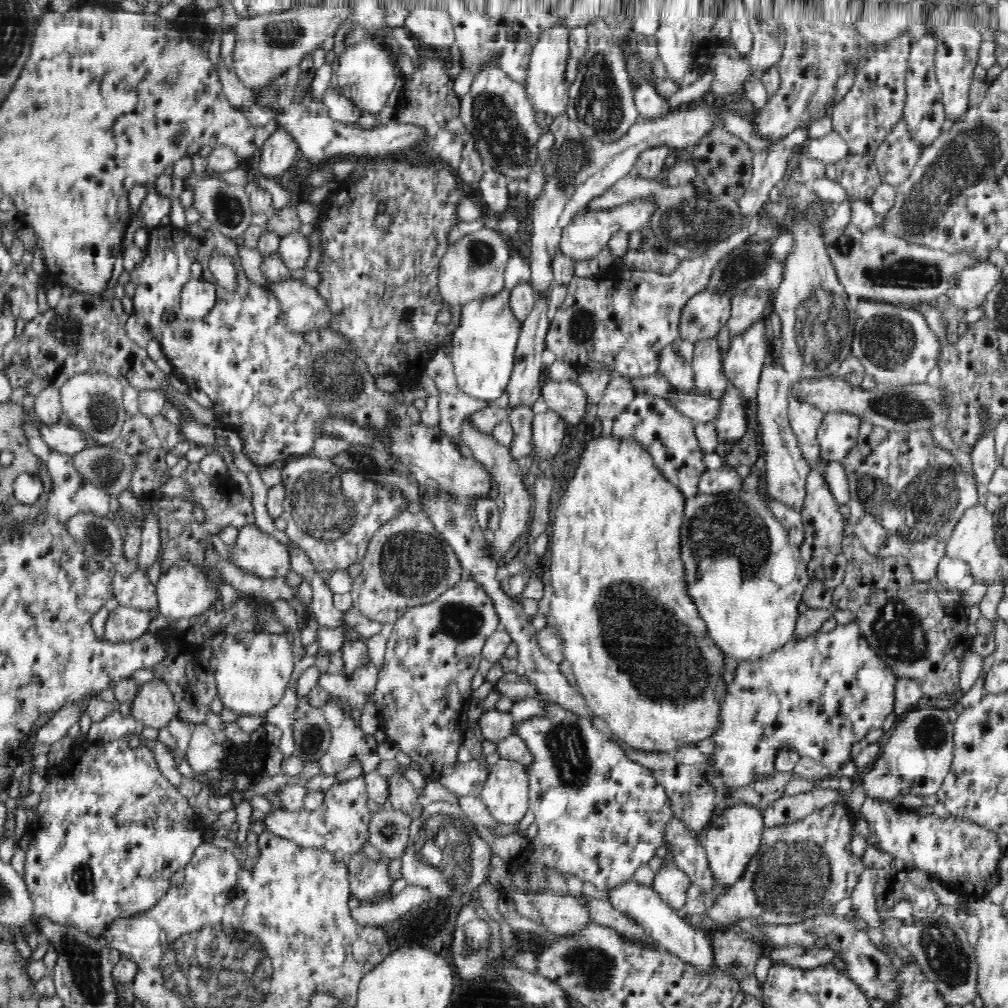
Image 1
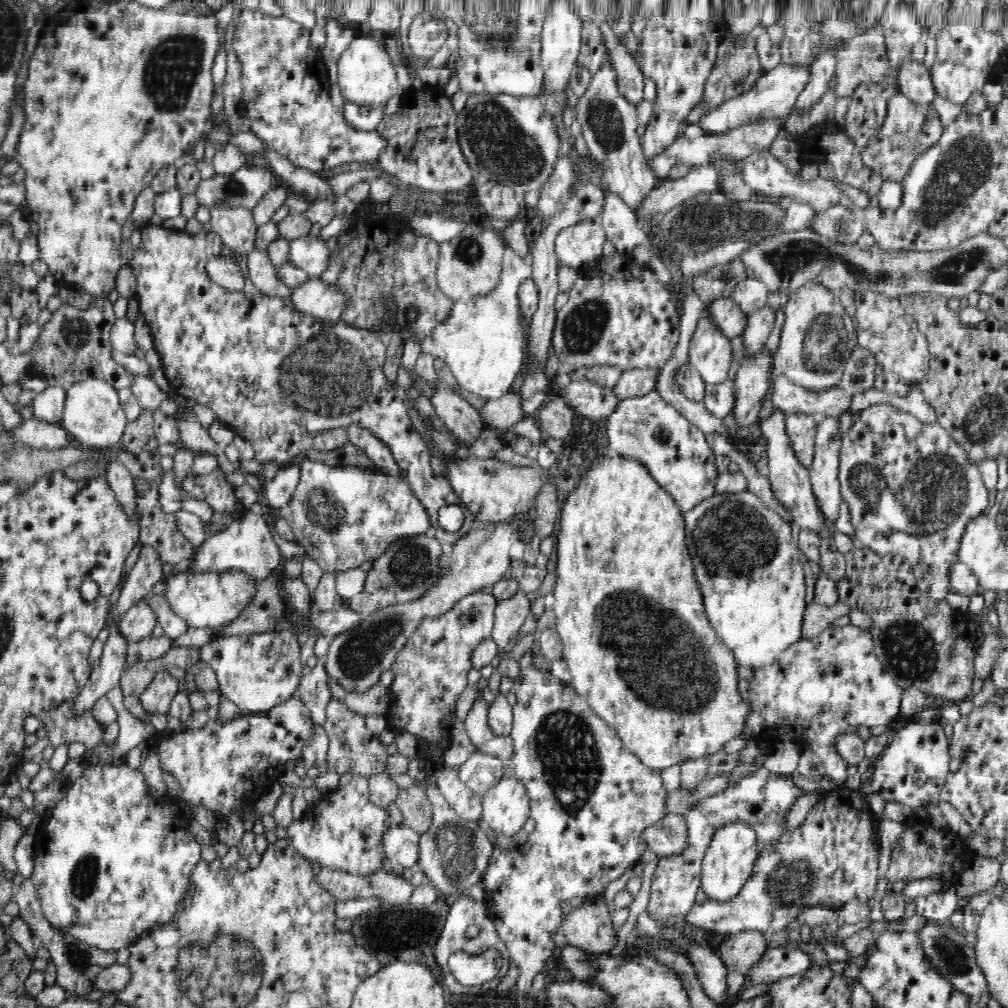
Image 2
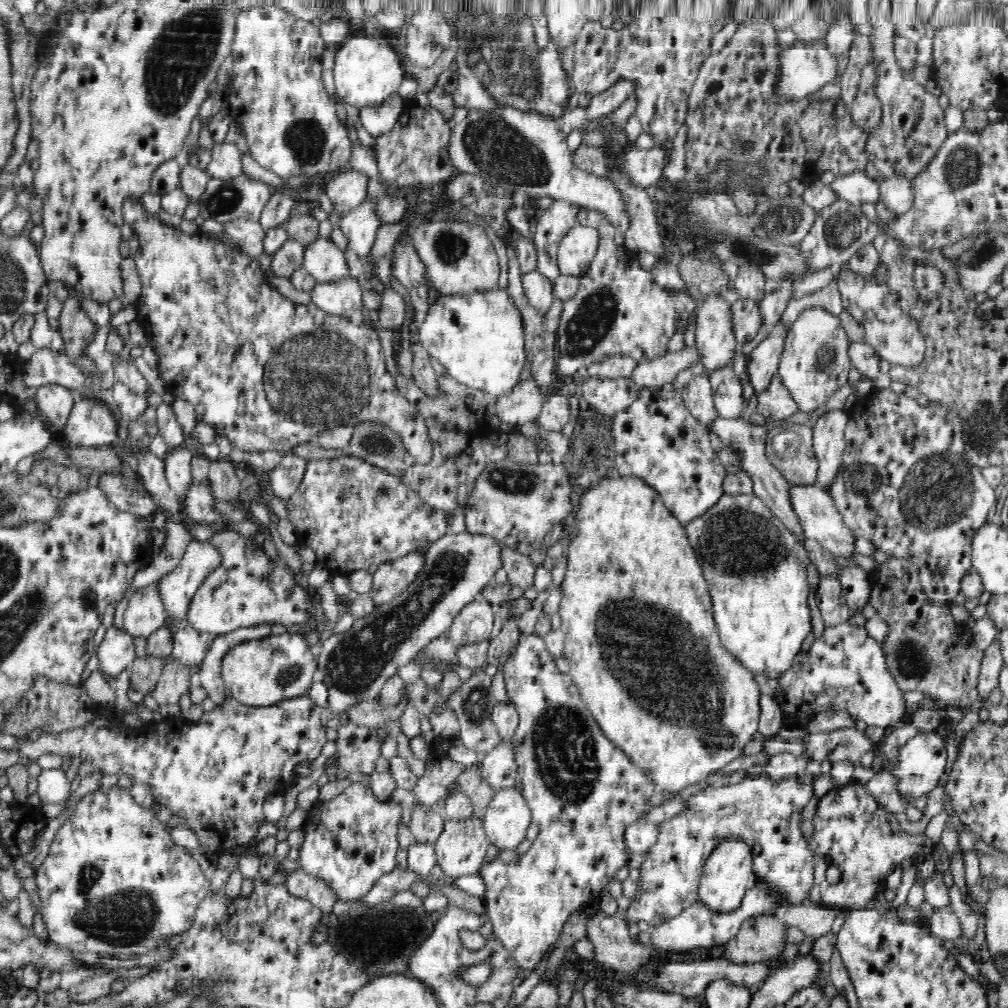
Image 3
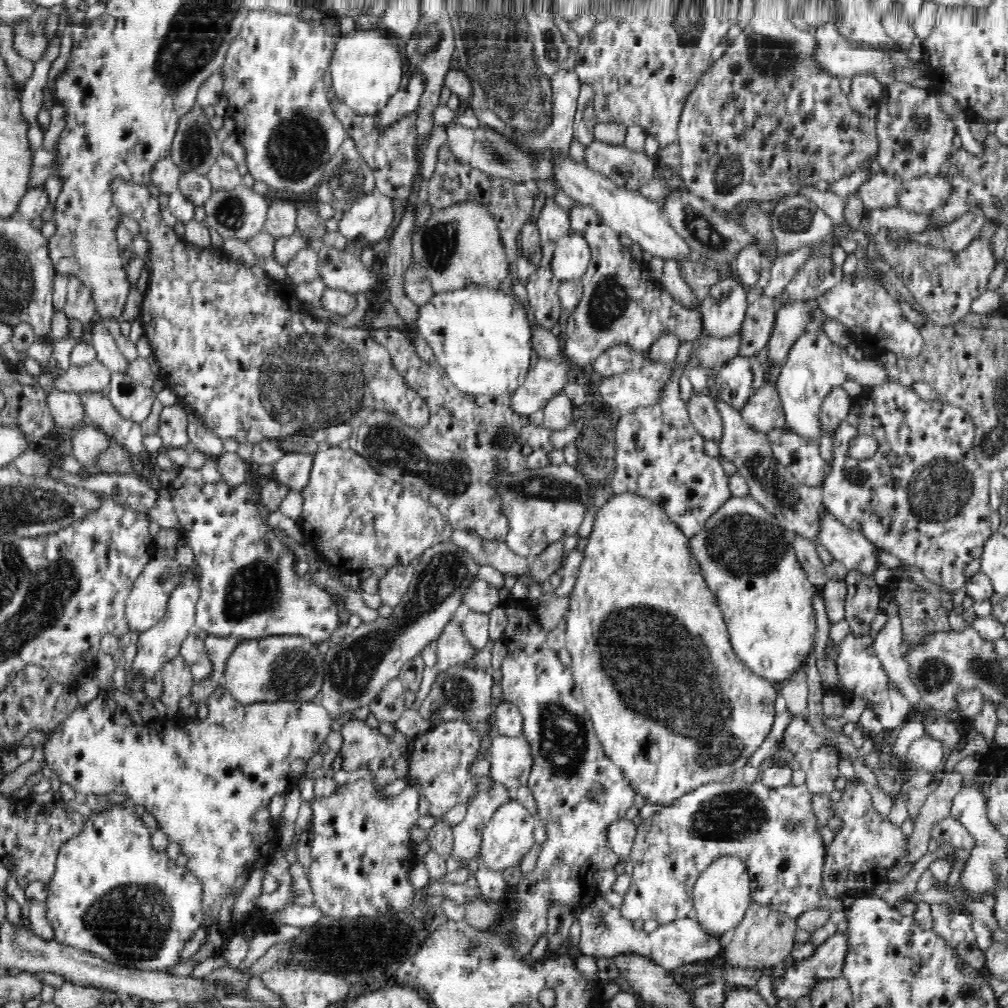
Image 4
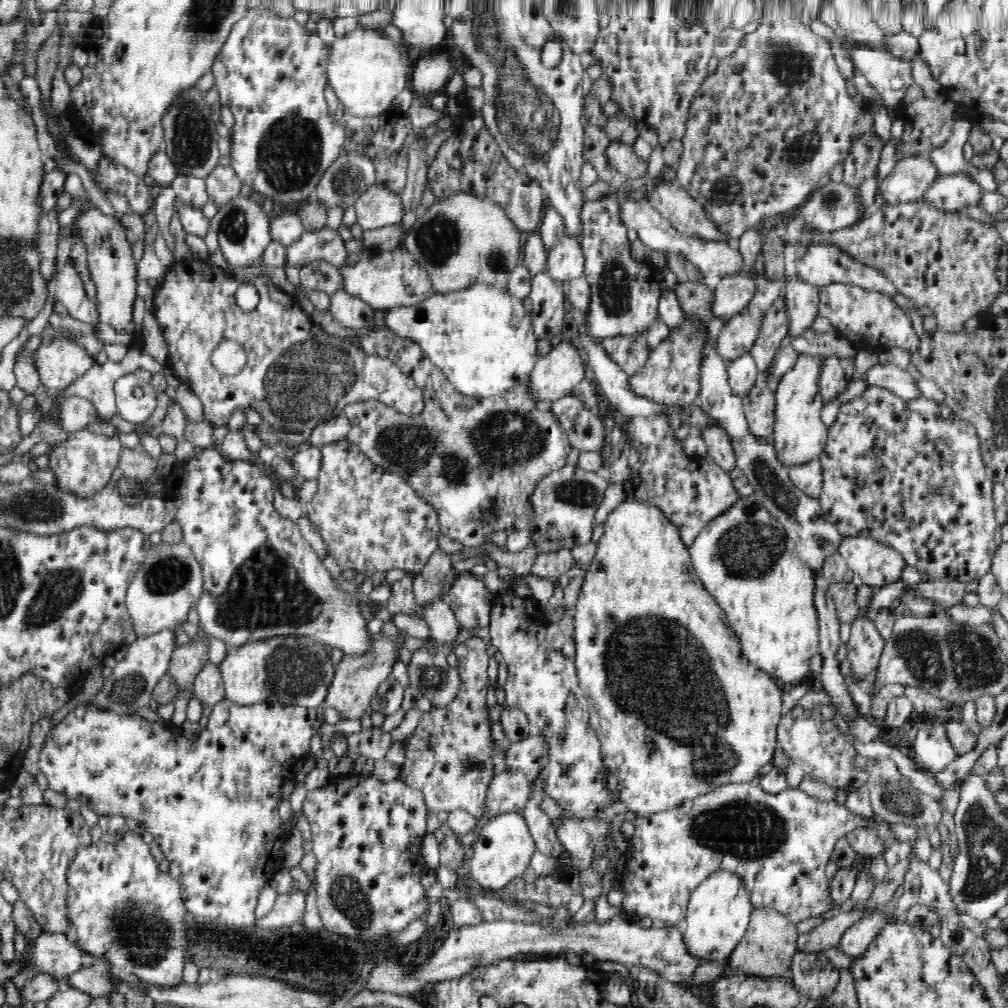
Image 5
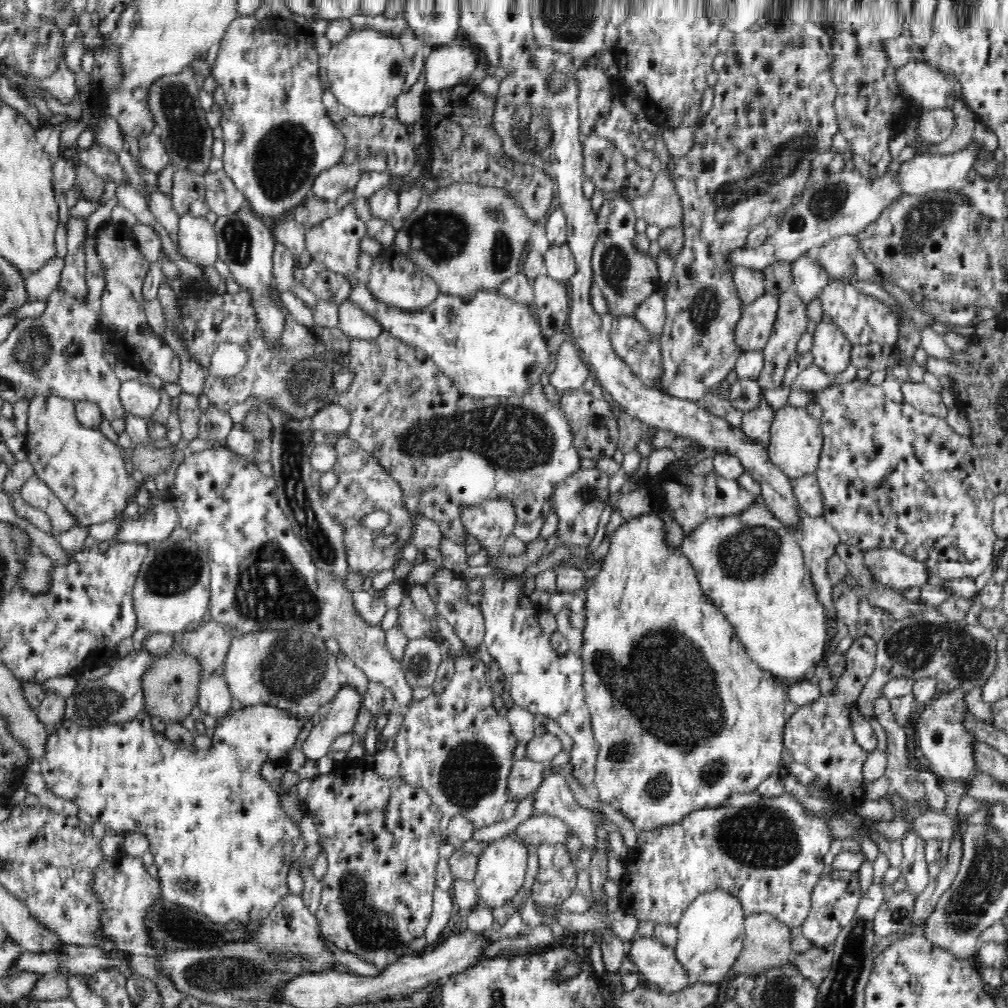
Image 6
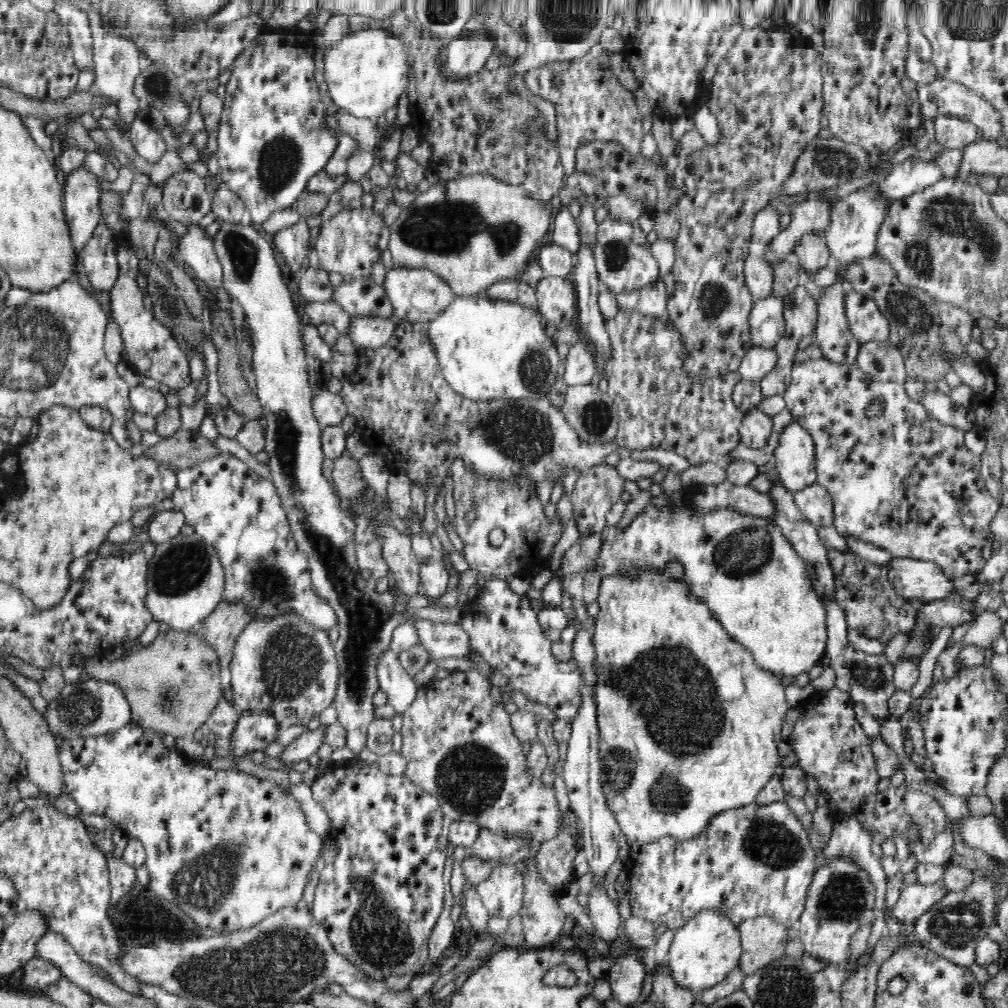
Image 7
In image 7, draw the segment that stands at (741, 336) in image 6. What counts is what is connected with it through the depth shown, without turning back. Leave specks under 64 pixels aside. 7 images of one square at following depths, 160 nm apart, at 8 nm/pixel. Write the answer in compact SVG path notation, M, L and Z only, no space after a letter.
M774 295L754 300L749 312L749 340L754 347L772 349L784 334L783 299Z

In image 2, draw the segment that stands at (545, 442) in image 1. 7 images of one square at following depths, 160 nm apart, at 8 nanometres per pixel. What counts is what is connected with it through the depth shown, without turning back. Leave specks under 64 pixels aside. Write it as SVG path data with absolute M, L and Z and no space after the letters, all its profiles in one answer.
M558 396L548 401L537 416L540 419L539 428L546 437L552 436L556 440L562 440L572 430L574 414Z

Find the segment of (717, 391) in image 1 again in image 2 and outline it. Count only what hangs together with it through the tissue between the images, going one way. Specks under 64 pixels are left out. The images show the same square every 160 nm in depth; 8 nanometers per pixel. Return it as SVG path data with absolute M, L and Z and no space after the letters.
M701 314L689 346L689 362L705 385L727 382L731 366L731 340Z

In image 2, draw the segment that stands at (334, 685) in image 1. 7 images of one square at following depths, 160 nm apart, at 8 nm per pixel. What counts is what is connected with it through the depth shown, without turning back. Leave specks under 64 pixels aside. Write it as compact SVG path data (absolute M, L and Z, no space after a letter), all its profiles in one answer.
M379 680L370 688L365 691L346 691L345 703L346 706L352 711L362 716L368 714L387 715L389 702L391 701L392 694L389 688L384 686Z

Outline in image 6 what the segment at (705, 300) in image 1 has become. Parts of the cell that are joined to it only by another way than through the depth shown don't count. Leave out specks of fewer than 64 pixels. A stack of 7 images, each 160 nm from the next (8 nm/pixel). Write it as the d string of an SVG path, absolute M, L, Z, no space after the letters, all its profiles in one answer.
M793 289L779 294L778 297L779 305L777 306L776 318L766 347L761 351L762 357L764 357L764 368L762 368L756 382L758 382L758 387L762 388L762 390L782 386L787 366L792 358L798 356L796 346L802 334L806 332L809 322L805 313L806 306L801 304Z

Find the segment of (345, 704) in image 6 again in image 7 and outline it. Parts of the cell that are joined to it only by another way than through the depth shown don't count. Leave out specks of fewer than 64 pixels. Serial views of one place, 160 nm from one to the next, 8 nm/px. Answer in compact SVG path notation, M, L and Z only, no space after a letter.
M323 724L318 726L316 730L308 731L305 729L282 751L280 758L283 764L292 764L303 759L306 760L306 758L312 758L320 750L320 746L324 744L326 732L328 732L328 726Z

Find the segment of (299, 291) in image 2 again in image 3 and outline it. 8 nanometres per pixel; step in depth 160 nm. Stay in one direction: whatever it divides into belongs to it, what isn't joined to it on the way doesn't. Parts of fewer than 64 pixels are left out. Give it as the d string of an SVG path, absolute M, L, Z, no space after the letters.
M348 276L337 281L316 283L309 290L309 300L323 315L348 320L348 316L362 310L362 292L356 277Z

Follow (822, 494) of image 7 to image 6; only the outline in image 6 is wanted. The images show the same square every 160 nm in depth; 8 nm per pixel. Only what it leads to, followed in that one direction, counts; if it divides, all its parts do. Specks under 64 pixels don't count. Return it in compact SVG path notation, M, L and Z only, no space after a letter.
M808 473L800 478L790 479L796 504L802 507L802 511L814 517L822 516L822 494L816 473Z

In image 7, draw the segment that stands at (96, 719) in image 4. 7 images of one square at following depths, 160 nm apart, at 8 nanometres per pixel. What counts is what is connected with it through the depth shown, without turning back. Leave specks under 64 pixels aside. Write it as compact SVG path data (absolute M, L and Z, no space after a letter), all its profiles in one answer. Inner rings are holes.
M248 709L241 712L228 736L230 749L227 752L230 752L232 760L238 762L276 742L280 732L279 721L266 710ZM132 720L126 726L103 735L80 735L79 737L64 737L58 748L57 756L61 766L61 792L68 794L75 804L87 814L108 818L114 826L124 831L130 838L136 838L142 842L147 858L146 868L148 869L149 882L152 890L159 898L164 898L182 910L190 914L198 926L210 926L214 930L226 932L240 929L251 929L257 922L266 918L270 913L280 907L292 907L303 898L304 889L310 882L310 873L313 866L323 850L323 840L319 834L311 830L306 822L301 803L294 797L290 788L284 788L276 782L268 779L262 780L240 770L224 768L216 772L202 772L200 766L184 762L180 758L181 752L176 748L166 748L162 744L162 734L140 726L140 723Z

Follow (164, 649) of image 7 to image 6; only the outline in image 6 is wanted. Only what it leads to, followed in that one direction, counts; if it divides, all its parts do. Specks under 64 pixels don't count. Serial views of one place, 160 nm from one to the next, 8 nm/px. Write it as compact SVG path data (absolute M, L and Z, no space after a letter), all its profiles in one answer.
M173 649L168 654L158 656L156 664L142 676L146 712L164 722L184 720L197 704L198 685L201 679L199 664L193 660L193 656L184 657L182 650Z

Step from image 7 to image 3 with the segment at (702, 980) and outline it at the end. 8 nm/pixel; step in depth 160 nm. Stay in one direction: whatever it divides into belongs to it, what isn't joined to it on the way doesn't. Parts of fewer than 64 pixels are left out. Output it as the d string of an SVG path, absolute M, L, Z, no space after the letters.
M730 836L716 845L704 862L699 882L699 900L703 905L715 911L731 911L740 907L744 894L756 880L753 859L751 846L740 836Z

